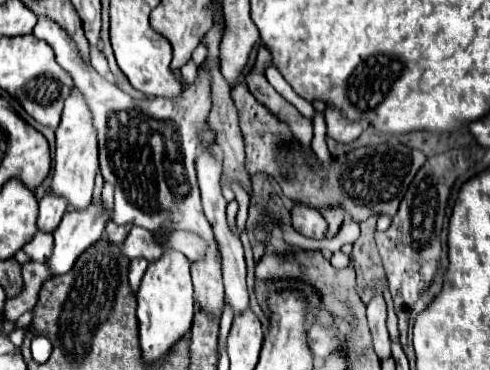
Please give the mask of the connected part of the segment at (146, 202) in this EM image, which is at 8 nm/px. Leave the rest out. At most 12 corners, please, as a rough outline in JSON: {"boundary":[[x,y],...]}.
{"boundary":[[50,18],[34,36],[94,114],[112,220],[188,230],[196,304],[220,318],[220,252],[196,184],[210,82],[134,100]]}

